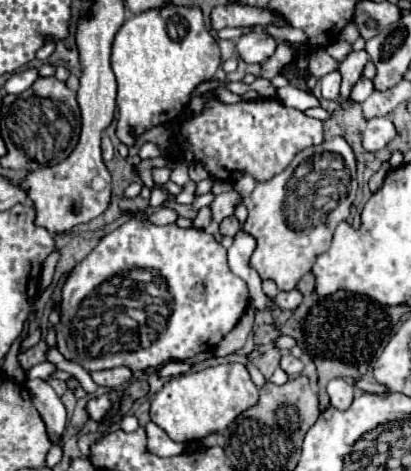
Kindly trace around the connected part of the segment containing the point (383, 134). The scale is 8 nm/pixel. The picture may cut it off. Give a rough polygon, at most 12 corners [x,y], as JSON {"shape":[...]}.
{"shape":[[371,118],[361,134],[365,150],[389,144],[395,126],[389,118]]}

